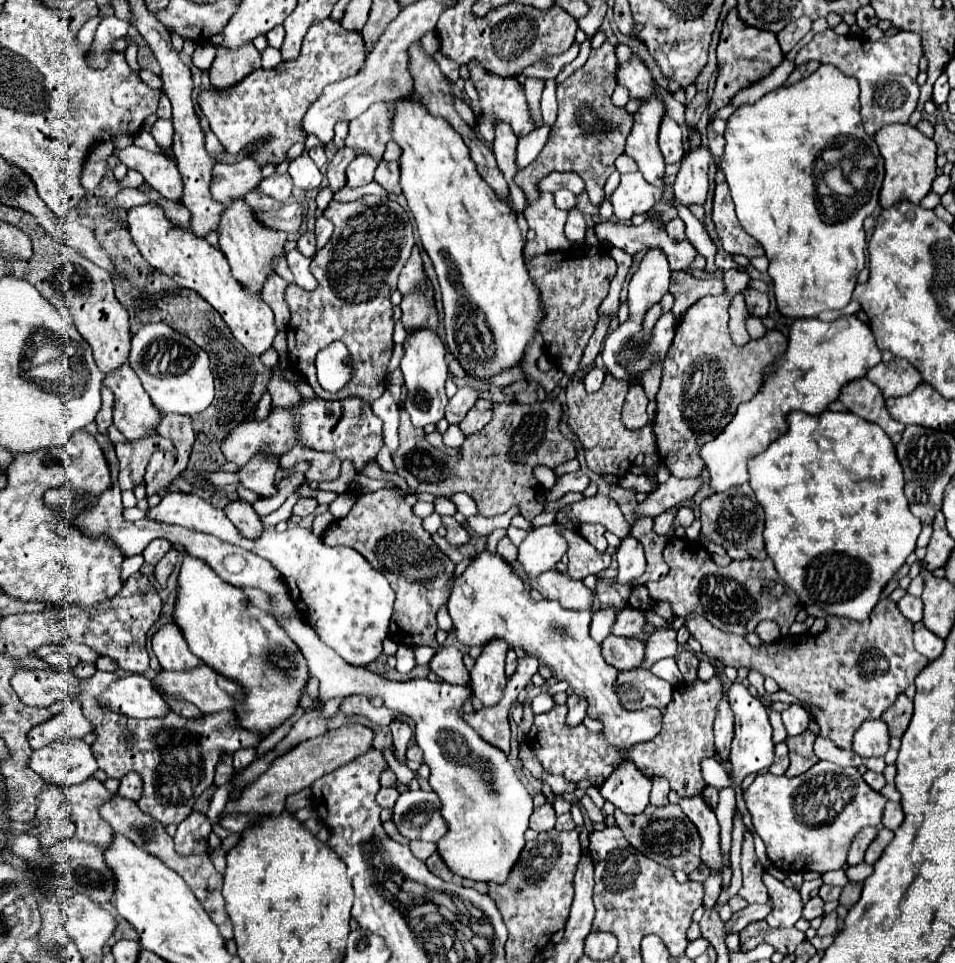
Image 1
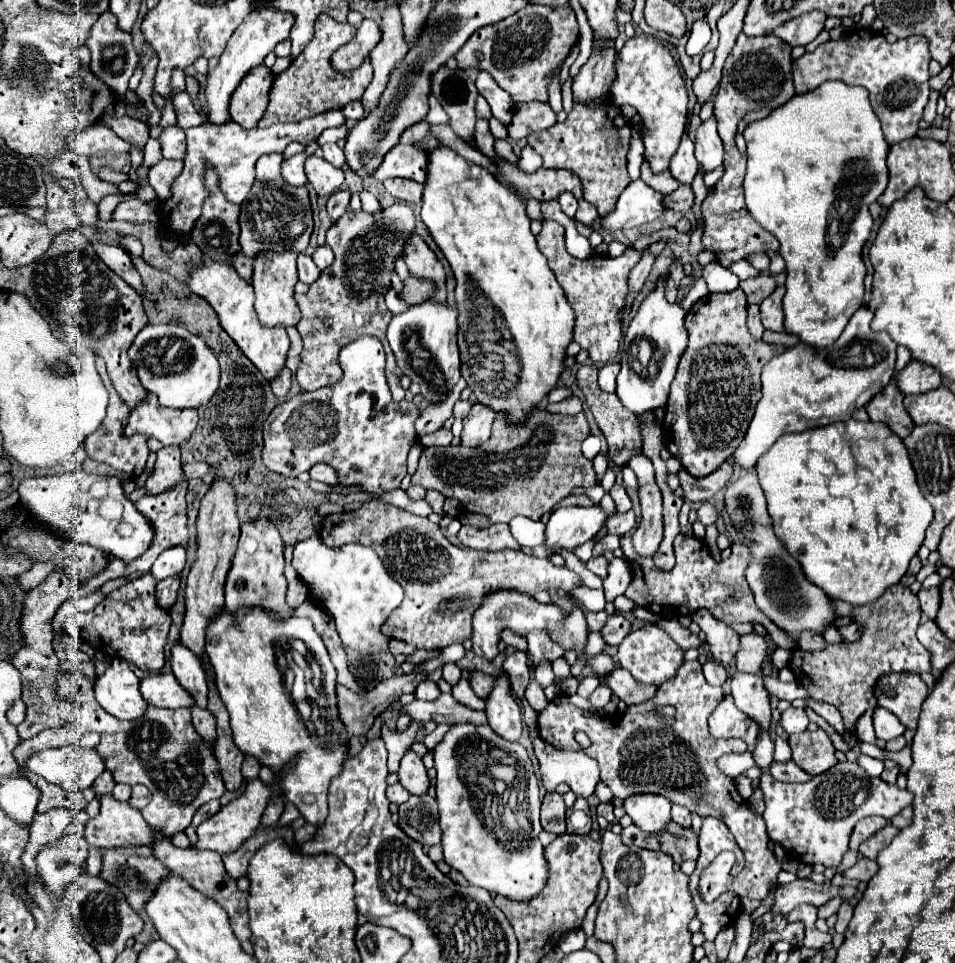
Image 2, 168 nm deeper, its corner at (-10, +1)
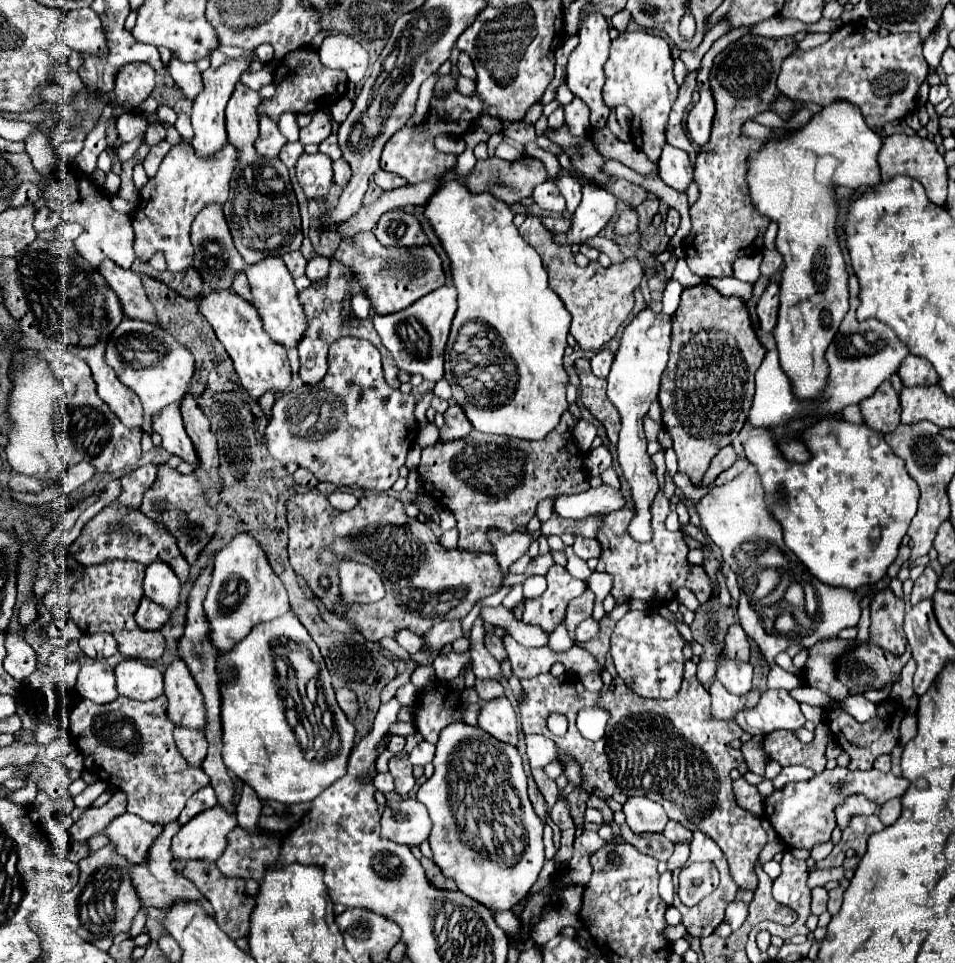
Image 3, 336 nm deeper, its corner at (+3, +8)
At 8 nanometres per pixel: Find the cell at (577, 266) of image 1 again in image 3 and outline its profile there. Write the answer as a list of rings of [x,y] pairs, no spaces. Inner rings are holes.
[[[535,215],[525,219],[525,223],[519,227],[519,233],[541,255],[543,265],[549,273],[551,289],[561,297],[565,309],[573,317],[571,335],[575,337],[579,347],[585,351],[599,351],[615,335],[619,325],[633,309],[633,291],[643,279],[639,261],[631,257],[621,263],[611,263],[609,267],[603,267],[599,261],[591,261],[587,267],[579,267],[573,261],[571,247],[555,245],[553,233],[549,233]]]

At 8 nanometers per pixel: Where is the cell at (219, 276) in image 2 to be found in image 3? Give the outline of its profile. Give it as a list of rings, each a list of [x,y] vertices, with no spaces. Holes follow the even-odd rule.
[[[209,287],[209,291],[199,295],[195,303],[199,311],[205,315],[205,319],[211,323],[217,339],[227,349],[229,357],[233,359],[241,385],[249,391],[253,399],[259,399],[269,389],[275,389],[277,393],[287,389],[291,381],[291,367],[287,353],[283,345],[271,341],[271,337],[267,337],[267,333],[261,329],[261,319],[249,301],[239,297],[233,289],[217,291]]]

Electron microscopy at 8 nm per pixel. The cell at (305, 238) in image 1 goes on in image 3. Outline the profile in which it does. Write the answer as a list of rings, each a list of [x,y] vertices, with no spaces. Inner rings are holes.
[[[315,255],[309,263],[307,263],[307,277],[311,281],[321,281],[327,277],[329,271],[329,259],[323,255]]]

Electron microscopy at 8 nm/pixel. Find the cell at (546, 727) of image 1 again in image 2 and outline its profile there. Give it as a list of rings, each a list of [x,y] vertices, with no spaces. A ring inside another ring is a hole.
[[[684,662],[680,672],[676,674],[676,680],[670,680],[668,684],[662,684],[656,692],[656,698],[638,706],[628,706],[624,714],[614,714],[610,718],[596,718],[596,716],[586,716],[582,708],[574,706],[568,698],[568,694],[558,694],[540,714],[538,714],[538,730],[544,740],[548,740],[556,748],[572,748],[580,750],[580,744],[574,740],[574,734],[578,730],[584,730],[588,738],[592,740],[592,746],[586,748],[586,754],[592,756],[600,764],[600,776],[606,786],[614,792],[616,798],[626,800],[628,796],[634,794],[662,794],[666,796],[672,804],[684,806],[690,812],[696,812],[698,816],[714,816],[722,820],[730,832],[734,834],[738,846],[742,848],[746,856],[746,868],[734,878],[730,890],[736,892],[740,898],[752,898],[752,900],[764,900],[770,892],[770,884],[776,882],[776,874],[780,870],[780,862],[774,858],[772,850],[768,848],[768,834],[766,834],[766,824],[764,818],[754,814],[748,806],[746,800],[738,794],[734,780],[722,774],[716,766],[716,760],[724,754],[730,752],[746,752],[746,744],[742,740],[716,740],[708,732],[708,716],[714,712],[716,704],[724,698],[722,688],[714,688],[704,680],[702,666],[700,662]],[[658,706],[674,706],[674,724],[664,724],[664,714],[660,714],[656,708]]]

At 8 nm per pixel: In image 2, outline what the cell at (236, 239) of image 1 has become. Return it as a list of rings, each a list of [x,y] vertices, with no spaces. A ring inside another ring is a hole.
[[[268,252],[268,256],[260,256],[260,260],[254,260],[254,292],[256,292],[256,312],[260,322],[266,328],[274,328],[274,326],[298,326],[302,314],[300,308],[294,300],[294,286],[298,282],[298,274],[296,274],[296,252],[282,252],[282,254],[274,254]]]

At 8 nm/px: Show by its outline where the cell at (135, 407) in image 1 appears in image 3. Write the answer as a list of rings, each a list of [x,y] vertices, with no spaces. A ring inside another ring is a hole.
[[[179,403],[167,405],[159,413],[153,413],[151,421],[153,421],[153,433],[161,435],[163,449],[167,453],[181,457],[183,461],[191,463],[193,467],[199,465],[193,443],[191,443],[189,435],[185,433],[185,427],[183,427],[183,419],[181,419],[181,413],[179,413]]]

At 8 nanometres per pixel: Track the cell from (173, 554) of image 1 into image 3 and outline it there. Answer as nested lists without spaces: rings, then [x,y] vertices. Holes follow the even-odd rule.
[[[143,597],[135,617],[141,629],[159,629],[169,619],[169,613],[161,605],[155,605],[149,597]]]

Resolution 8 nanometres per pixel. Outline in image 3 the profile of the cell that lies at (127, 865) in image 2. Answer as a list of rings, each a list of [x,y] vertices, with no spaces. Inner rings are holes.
[[[177,821],[167,823],[163,827],[161,835],[151,845],[151,853],[147,853],[147,861],[143,861],[143,865],[131,865],[131,883],[135,885],[135,891],[139,895],[139,901],[145,905],[145,907],[159,907],[159,909],[165,909],[169,907],[171,903],[179,901],[179,899],[193,899],[193,901],[201,901],[207,909],[207,913],[213,915],[213,907],[211,903],[199,893],[199,889],[187,881],[181,873],[175,873],[175,867],[173,867],[173,855],[171,852],[171,842],[173,836],[181,828],[177,825]]]

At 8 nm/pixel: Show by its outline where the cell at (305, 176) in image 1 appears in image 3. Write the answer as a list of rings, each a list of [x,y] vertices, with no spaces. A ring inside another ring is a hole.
[[[303,153],[297,161],[297,181],[307,197],[325,197],[333,183],[331,159],[323,153]]]

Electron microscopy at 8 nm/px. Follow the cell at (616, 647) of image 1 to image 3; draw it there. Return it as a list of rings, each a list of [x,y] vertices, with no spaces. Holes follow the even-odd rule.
[[[627,611],[623,619],[617,621],[611,635],[611,657],[617,667],[619,677],[641,697],[651,699],[671,699],[683,679],[683,645],[685,639],[679,635],[673,623],[663,619],[657,613],[645,611]]]

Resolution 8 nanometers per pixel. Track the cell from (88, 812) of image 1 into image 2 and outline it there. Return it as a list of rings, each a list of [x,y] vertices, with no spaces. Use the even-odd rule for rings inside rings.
[[[112,794],[100,796],[100,814],[86,824],[86,840],[94,848],[152,846],[154,830],[146,824],[140,810],[128,802],[114,800]]]

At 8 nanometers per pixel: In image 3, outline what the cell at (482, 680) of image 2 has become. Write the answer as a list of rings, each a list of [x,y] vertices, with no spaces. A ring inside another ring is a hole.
[[[477,679],[473,689],[477,691],[479,699],[483,701],[489,701],[489,699],[495,699],[495,697],[501,697],[503,695],[503,687],[499,685],[499,681],[487,681],[487,679]]]

